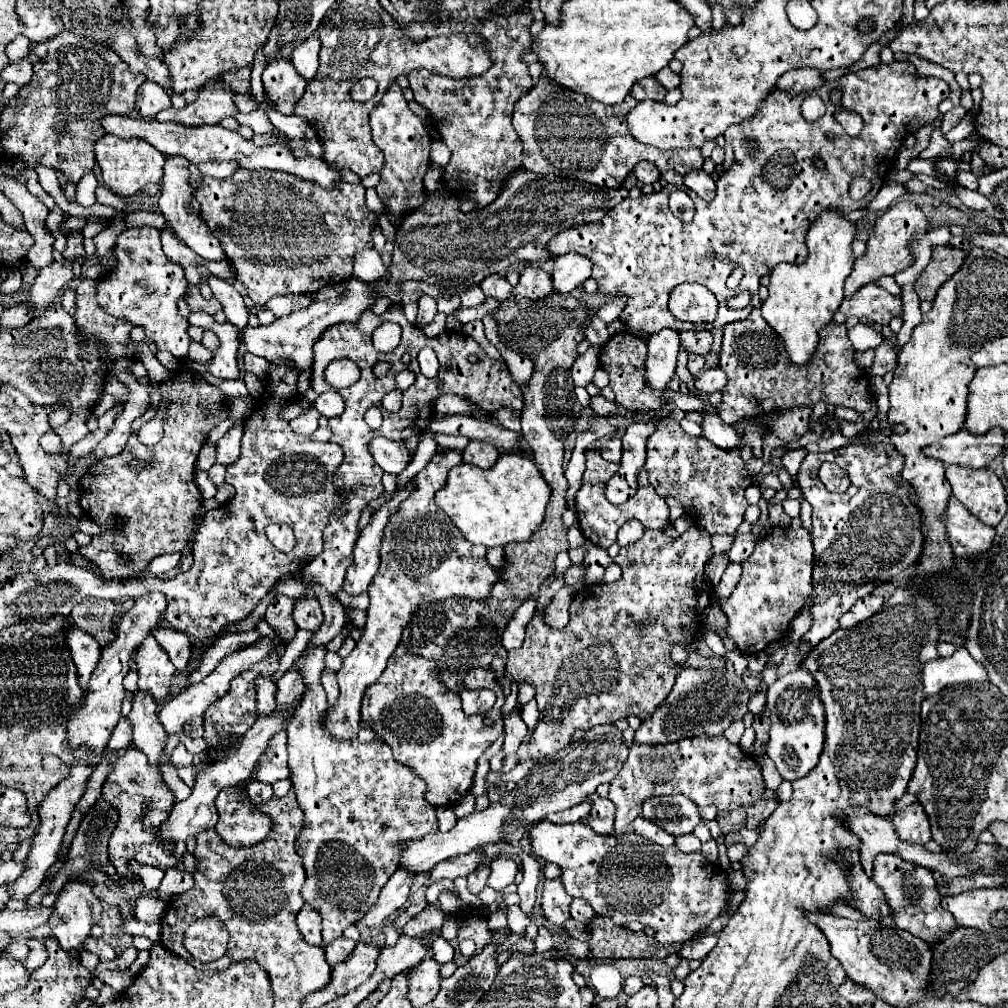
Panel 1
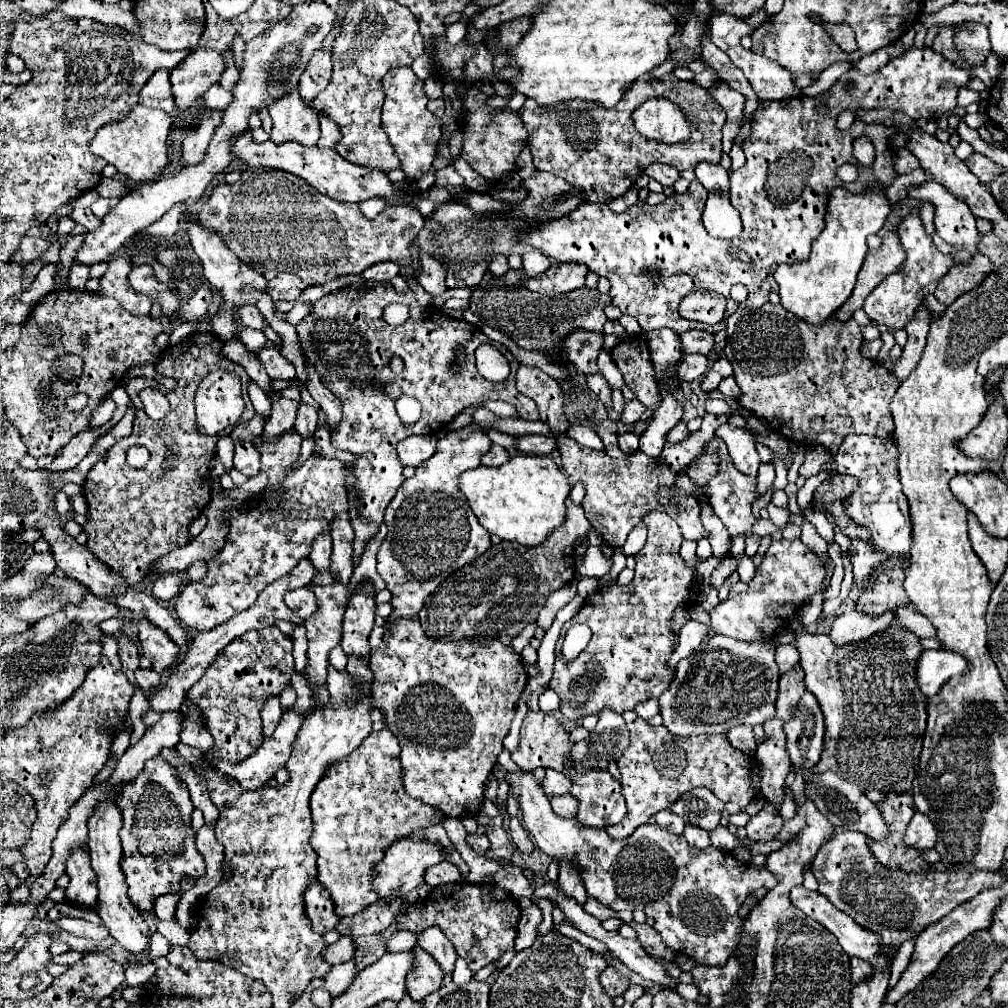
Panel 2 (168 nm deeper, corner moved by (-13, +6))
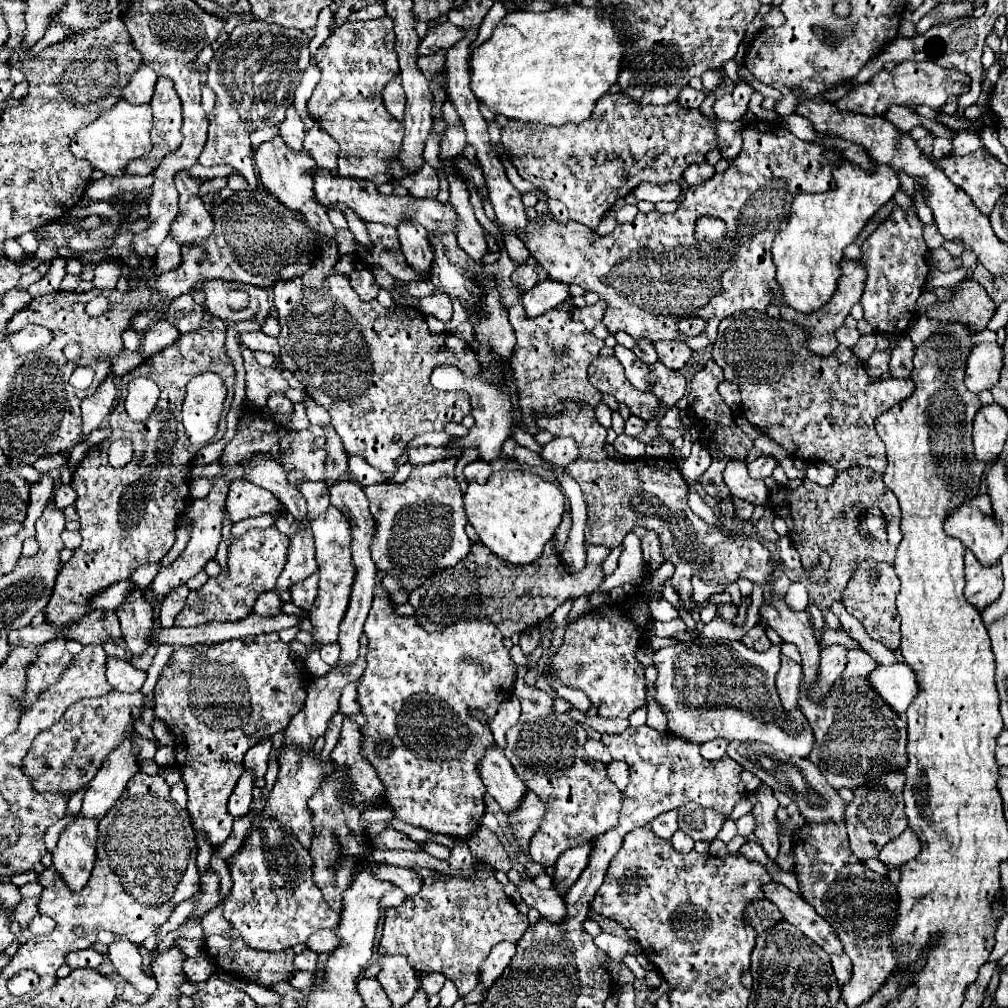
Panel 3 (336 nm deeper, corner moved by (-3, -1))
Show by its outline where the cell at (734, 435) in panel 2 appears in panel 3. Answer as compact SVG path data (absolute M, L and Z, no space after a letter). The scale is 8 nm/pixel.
M729 461L723 471L723 479L733 497L747 499L755 505L765 505L769 499L765 483L751 479L747 473L747 465L743 461Z

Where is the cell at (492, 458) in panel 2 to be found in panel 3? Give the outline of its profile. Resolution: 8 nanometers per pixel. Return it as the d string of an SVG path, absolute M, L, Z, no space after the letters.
M477 459L477 461L469 463L469 465L465 467L465 471L463 471L463 473L465 473L465 479L467 479L467 481L485 483L485 481L489 479L489 475L493 473L493 469L491 469L491 463Z

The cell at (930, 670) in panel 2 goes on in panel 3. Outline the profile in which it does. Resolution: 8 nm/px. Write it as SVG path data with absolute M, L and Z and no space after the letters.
M893 663L887 667L877 665L869 675L869 683L899 715L905 713L919 689L913 669L909 669L905 663Z

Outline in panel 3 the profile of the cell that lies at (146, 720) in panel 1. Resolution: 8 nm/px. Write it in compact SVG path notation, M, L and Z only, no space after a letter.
M109 657L107 659L107 681L117 691L139 691L145 683L145 673L141 669L135 669L129 661Z

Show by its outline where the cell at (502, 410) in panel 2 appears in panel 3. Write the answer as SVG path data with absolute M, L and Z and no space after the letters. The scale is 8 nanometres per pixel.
M513 425L511 439L513 439L513 441L517 441L519 445L523 445L523 447L527 447L527 449L535 451L535 453L539 453L539 451L541 451L541 445L537 445L537 443L535 443L533 435L531 435L531 433L527 433L527 431L523 431L523 429L517 429L517 425Z

